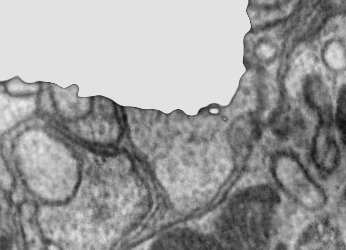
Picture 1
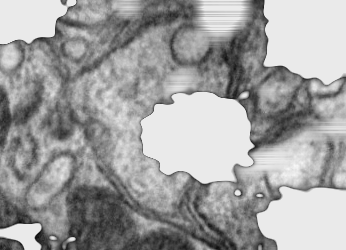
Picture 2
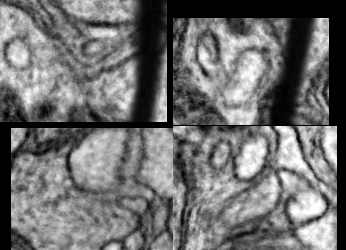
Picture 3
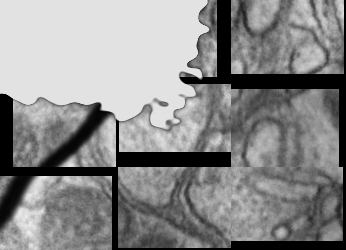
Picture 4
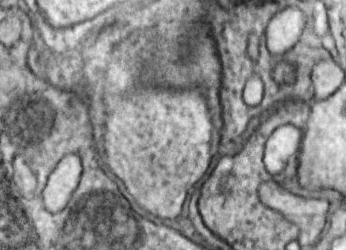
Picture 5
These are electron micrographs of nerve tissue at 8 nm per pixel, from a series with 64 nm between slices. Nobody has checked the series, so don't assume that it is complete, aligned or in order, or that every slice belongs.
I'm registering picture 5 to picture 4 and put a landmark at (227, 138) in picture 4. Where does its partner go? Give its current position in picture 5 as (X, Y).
(237, 162)

